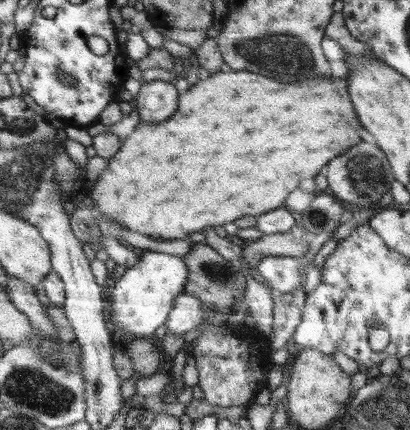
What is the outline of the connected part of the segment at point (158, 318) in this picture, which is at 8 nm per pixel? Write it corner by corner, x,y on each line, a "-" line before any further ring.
150,251
141,253
137,263
127,268
111,292
106,311
111,331
118,330
130,337
152,335
168,320
175,301
183,295
188,276
188,267
182,256

